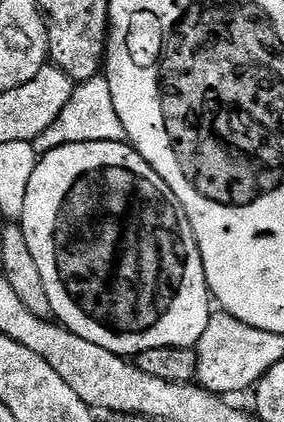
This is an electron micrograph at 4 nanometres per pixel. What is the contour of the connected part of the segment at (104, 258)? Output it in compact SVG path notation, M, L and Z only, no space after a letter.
M81 142L46 152L39 158L39 164L33 170L33 178L29 180L29 194L25 196L21 227L25 240L29 242L29 250L37 261L41 278L45 281L52 317L62 327L77 334L77 338L85 338L85 342L93 342L96 346L105 346L105 350L118 356L134 358L140 352L153 350L156 346L194 348L201 334L205 334L205 326L209 326L209 318L213 311L213 297L207 288L205 270L197 238L193 234L193 226L189 226L189 218L181 202L177 202L177 194L169 190L165 178L161 178L161 174L157 174L157 170L153 170L153 166L149 166L149 162L145 162L145 158L141 158L141 154L136 152L130 143Z

